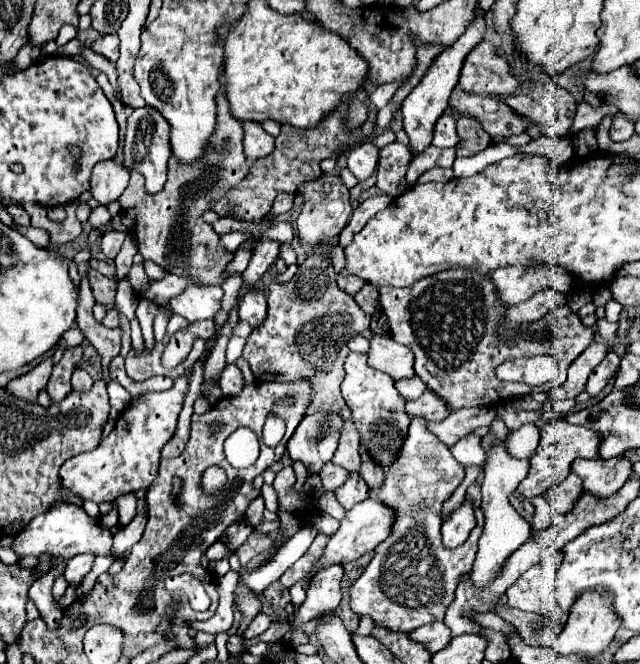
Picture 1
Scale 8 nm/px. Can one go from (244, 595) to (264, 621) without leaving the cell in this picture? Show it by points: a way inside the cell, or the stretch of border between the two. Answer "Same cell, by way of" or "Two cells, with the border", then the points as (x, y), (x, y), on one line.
Two cells, with the border (242, 637), (244, 630), (248, 627), (249, 621), (252, 621), (263, 610)

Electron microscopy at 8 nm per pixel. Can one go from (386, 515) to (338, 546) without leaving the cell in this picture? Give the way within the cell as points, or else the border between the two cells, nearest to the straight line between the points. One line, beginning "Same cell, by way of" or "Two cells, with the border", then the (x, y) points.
Same cell, by way of (365, 520)

